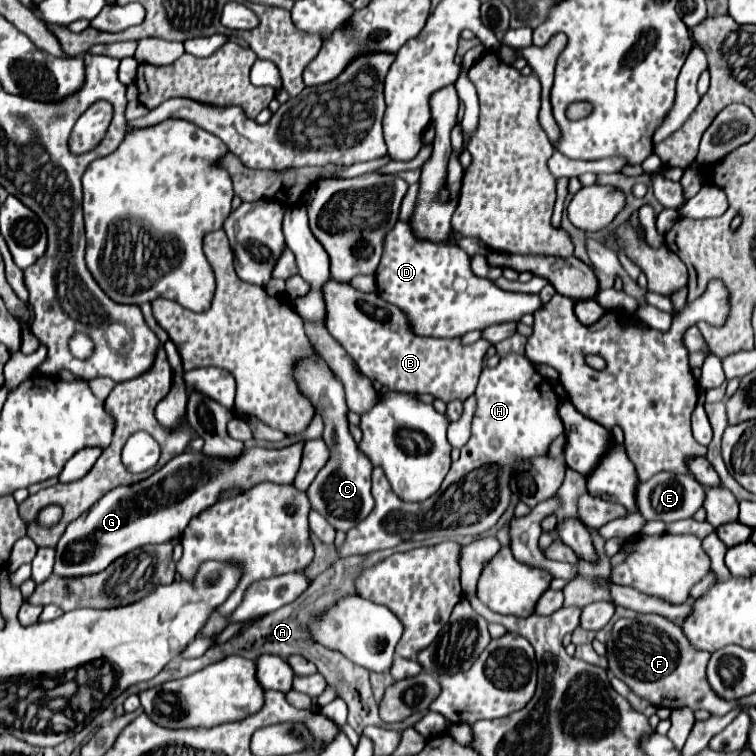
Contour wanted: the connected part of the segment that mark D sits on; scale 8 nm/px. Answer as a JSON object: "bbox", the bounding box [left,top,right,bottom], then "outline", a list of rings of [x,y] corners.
{"bbox":[376,222,544,338],"outline":[[[398,222],[386,236],[384,254],[376,270],[377,293],[382,300],[402,308],[420,336],[454,338],[492,324],[518,322],[524,314],[534,314],[544,306],[538,294],[508,292],[488,278],[480,278],[470,268],[470,256],[458,246],[418,244],[410,236],[410,224]]]}

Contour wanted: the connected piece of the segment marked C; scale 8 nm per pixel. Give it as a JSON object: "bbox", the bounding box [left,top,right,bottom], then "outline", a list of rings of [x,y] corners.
{"bbox":[292,346,374,532],"outline":[[[312,346],[312,356],[296,360],[292,366],[294,380],[298,384],[298,390],[312,402],[318,416],[324,420],[324,434],[322,440],[330,448],[330,460],[326,466],[318,472],[310,488],[306,490],[312,510],[320,512],[336,530],[348,532],[354,528],[360,520],[364,520],[372,508],[374,498],[370,494],[372,486],[372,464],[364,452],[360,452],[356,440],[350,436],[348,428],[348,408],[346,408],[346,394],[342,382],[334,376],[334,372],[326,366],[326,360],[322,354]]]}

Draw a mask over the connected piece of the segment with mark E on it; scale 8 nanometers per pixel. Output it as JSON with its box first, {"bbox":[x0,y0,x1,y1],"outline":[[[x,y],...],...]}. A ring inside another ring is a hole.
{"bbox":[638,472,706,522],"outline":[[[660,472],[652,476],[648,482],[638,484],[638,512],[646,520],[664,520],[664,522],[676,522],[684,518],[692,518],[698,508],[702,508],[706,498],[706,488],[694,480],[694,476],[684,474],[672,474],[672,472]]]}

